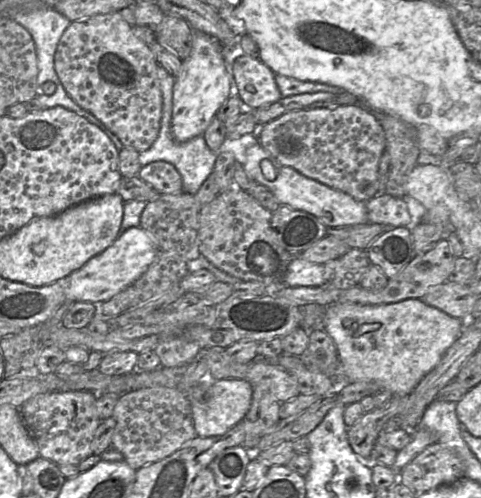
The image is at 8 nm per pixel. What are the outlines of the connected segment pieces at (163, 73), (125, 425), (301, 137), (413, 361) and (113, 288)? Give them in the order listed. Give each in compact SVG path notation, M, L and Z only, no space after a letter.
M158 64L157 75L160 81L160 88L163 98L163 109L159 135L153 145L139 153L139 162L145 166L155 161L165 161L172 164L180 173L183 183L183 191L196 194L203 182L214 170L217 152L212 151L205 142L203 135L196 136L186 142L179 143L174 140L171 133L171 117L173 109L173 88L175 78Z
M157 386L122 394L112 417L116 420L116 426L110 448L120 452L134 470L171 455L197 436L191 403L185 393L174 388Z
M361 106L295 110L260 126L258 141L280 164L362 202L379 194L379 163L386 139L379 120Z
M413 298L380 305L331 304L325 307L322 328L336 345L346 382L375 382L394 396L405 396L438 365L448 348L461 335L464 323L421 299Z
M141 226L128 228L104 251L89 259L66 278L62 278L66 300L99 305L111 299L135 282L152 264L158 252L156 242Z

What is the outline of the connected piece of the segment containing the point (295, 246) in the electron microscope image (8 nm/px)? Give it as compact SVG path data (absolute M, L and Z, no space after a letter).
M286 205L272 212L271 227L281 245L293 256L301 254L327 235L328 227L317 217Z

